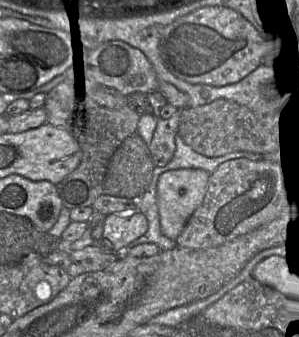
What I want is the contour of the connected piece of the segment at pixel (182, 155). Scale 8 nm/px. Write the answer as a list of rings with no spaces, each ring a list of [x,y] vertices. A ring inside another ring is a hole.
[[[176,135],[177,150],[173,159],[165,166],[158,167],[158,173],[179,169],[202,169],[207,172],[213,172],[216,168],[228,161],[244,157],[244,152],[228,153],[219,157],[206,157],[194,152],[189,146]]]

